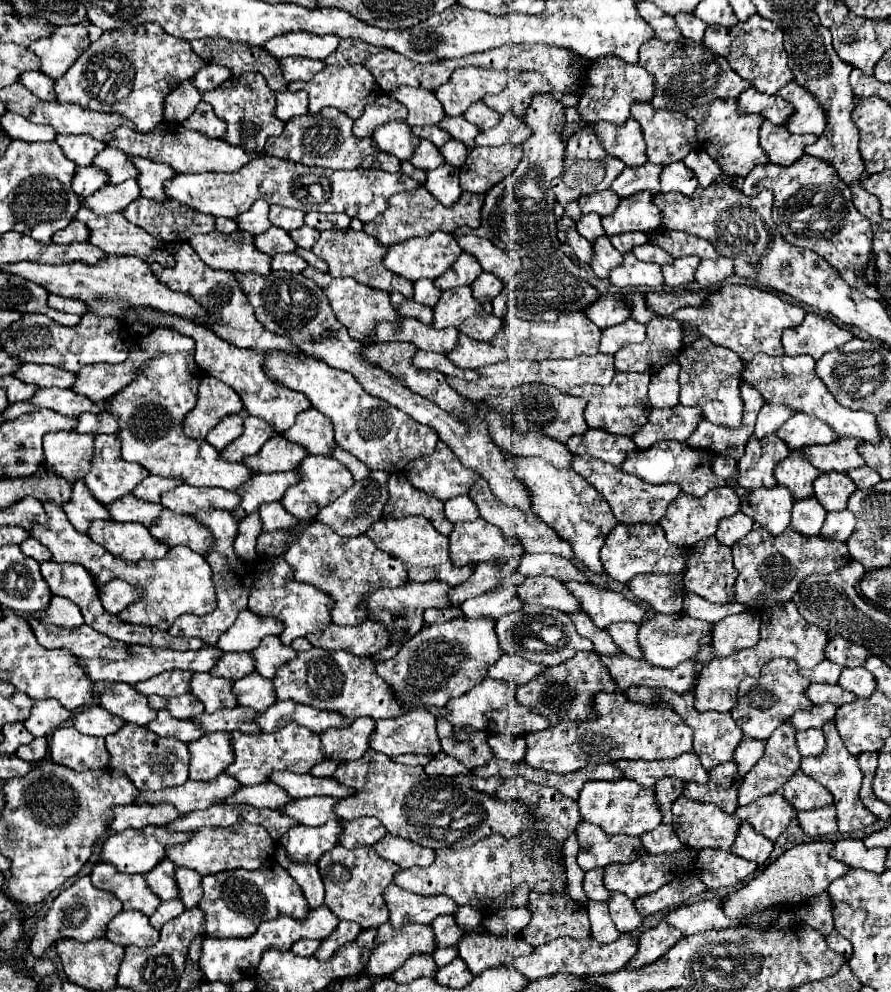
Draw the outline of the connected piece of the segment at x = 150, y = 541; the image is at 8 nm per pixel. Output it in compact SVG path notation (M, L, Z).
M95 521L91 523L87 535L111 551L111 555L137 563L141 559L161 559L169 547L151 537L145 525L141 523L117 523L117 521Z

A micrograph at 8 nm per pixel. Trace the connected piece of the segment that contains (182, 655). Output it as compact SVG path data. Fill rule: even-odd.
M127 645L129 657L125 661L87 661L79 659L79 665L87 671L87 677L93 681L123 681L129 685L135 685L137 681L145 681L157 673L171 671L171 669L183 669L183 671L209 671L215 661L219 659L217 647L203 647L199 651L173 651L173 649L151 649L143 645Z

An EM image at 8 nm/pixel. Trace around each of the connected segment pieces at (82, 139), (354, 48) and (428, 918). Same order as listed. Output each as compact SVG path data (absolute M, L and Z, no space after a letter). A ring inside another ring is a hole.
M57 135L55 141L65 157L75 165L91 165L95 155L105 149L105 143L93 139L91 135Z
M343 39L333 55L327 57L327 65L353 65L363 63L369 55L383 51L383 47L373 47L359 39Z
M389 885L383 897L389 907L389 921L395 929L401 929L407 923L429 925L437 915L451 913L457 909L457 903L453 903L453 899L445 895L439 897L415 895L397 885Z

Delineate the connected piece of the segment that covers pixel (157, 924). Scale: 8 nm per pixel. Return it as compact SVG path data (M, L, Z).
M179 899L161 901L161 905L159 905L157 911L149 917L149 921L151 921L151 925L153 925L155 929L161 929L169 919L179 917L183 911L185 911L185 907L183 907L183 903L181 903Z

